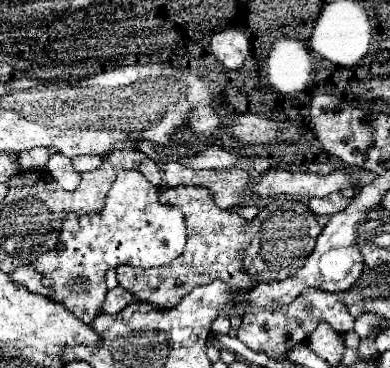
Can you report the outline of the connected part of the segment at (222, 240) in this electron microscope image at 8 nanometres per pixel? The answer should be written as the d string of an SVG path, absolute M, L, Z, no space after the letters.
M167 188L161 192L161 200L183 210L187 226L185 252L171 264L159 268L117 268L117 280L125 290L129 290L137 300L149 302L161 310L175 308L195 286L209 284L211 280L223 280L237 288L251 288L259 280L285 280L305 264L319 232L323 230L317 216L305 204L291 200L289 196L265 200L263 208L251 222L237 212L215 206L207 188Z

